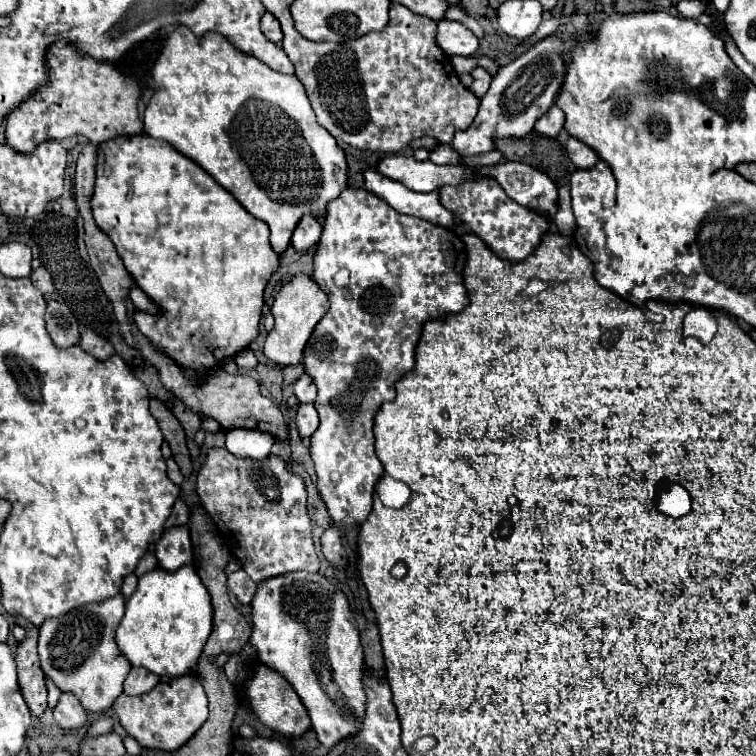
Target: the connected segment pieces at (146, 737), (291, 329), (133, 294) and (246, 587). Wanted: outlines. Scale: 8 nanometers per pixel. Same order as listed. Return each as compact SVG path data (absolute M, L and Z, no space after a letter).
M184 675L158 683L158 687L154 687L154 691L148 691L146 695L138 695L138 697L120 695L112 711L118 723L124 727L124 731L130 737L134 737L140 747L176 751L208 719L208 699L198 675Z
M296 275L290 283L286 283L280 293L276 295L274 303L272 303L272 315L276 319L274 329L268 333L266 343L264 343L264 355L268 361L272 361L274 365L298 365L302 363L304 357L304 347L306 341L310 339L316 323L326 315L328 311L328 297L326 293L316 287L316 283L312 281L312 277L308 275Z
M134 285L134 289L128 289L128 297L130 297L130 301L138 307L138 309L144 309L144 311L156 311L158 307L154 307L152 303L150 303L150 299L146 299L146 295Z
M238 569L228 575L228 589L238 597L240 603L250 603L256 593L256 583L246 575L244 569Z

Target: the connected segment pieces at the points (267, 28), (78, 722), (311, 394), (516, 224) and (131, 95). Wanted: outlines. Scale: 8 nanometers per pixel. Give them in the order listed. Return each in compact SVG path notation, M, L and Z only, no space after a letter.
M264 13L264 17L262 17L262 33L264 33L272 43L280 43L280 41L282 41L282 29L280 29L280 23L274 19L274 15Z
M60 695L60 701L54 709L54 719L62 729L78 731L80 727L86 725L88 715L86 715L86 711L82 711L82 707L80 707L78 699L74 699L74 695Z
M302 373L298 377L298 381L294 383L294 395L298 397L300 403L312 403L316 399L316 385L310 379L310 375Z
M478 179L478 183L460 183L458 187L442 187L438 193L442 205L464 221L476 235L480 235L480 239L486 241L500 259L526 259L526 255L534 251L542 235L548 231L548 219L544 215L518 207L518 203L506 199L504 191L496 183L490 183L490 179Z
M58 43L54 51L50 51L50 87L38 95L38 99L30 99L30 103L22 103L18 111L12 111L6 119L6 145L18 153L32 153L40 143L50 139L66 139L72 135L84 135L90 143L100 145L120 135L138 135L142 133L142 121L138 117L138 97L140 87L136 79L118 71L118 67L110 67L110 63L94 63L94 59L82 59L82 55L74 55L66 43Z

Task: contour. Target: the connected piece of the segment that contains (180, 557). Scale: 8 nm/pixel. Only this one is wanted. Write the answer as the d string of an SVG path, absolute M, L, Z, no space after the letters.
M188 527L166 529L156 545L156 557L160 567L166 571L176 571L186 563L192 563L192 541Z

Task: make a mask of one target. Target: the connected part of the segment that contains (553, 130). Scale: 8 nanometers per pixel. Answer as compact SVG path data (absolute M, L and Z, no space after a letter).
M552 105L546 115L542 115L538 119L538 123L534 125L534 129L546 137L556 137L560 133L560 129L564 127L564 113L560 111L560 107Z

